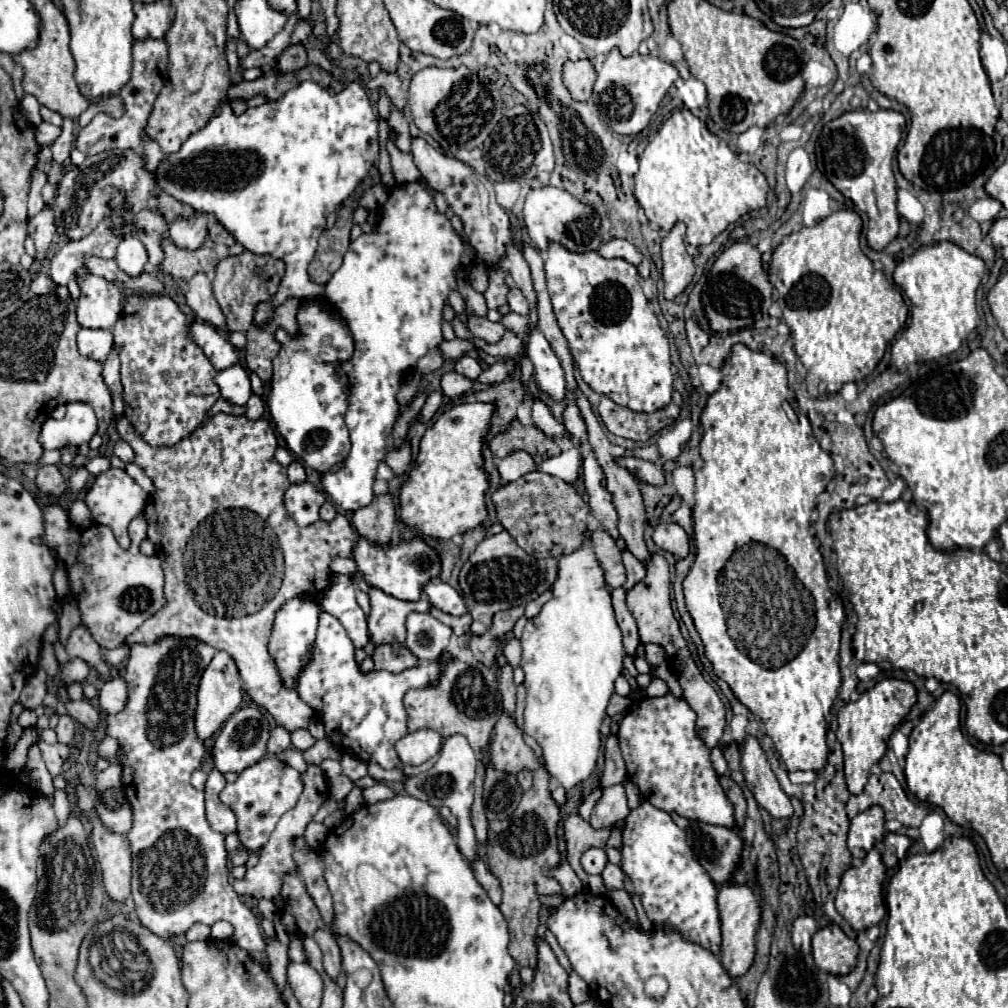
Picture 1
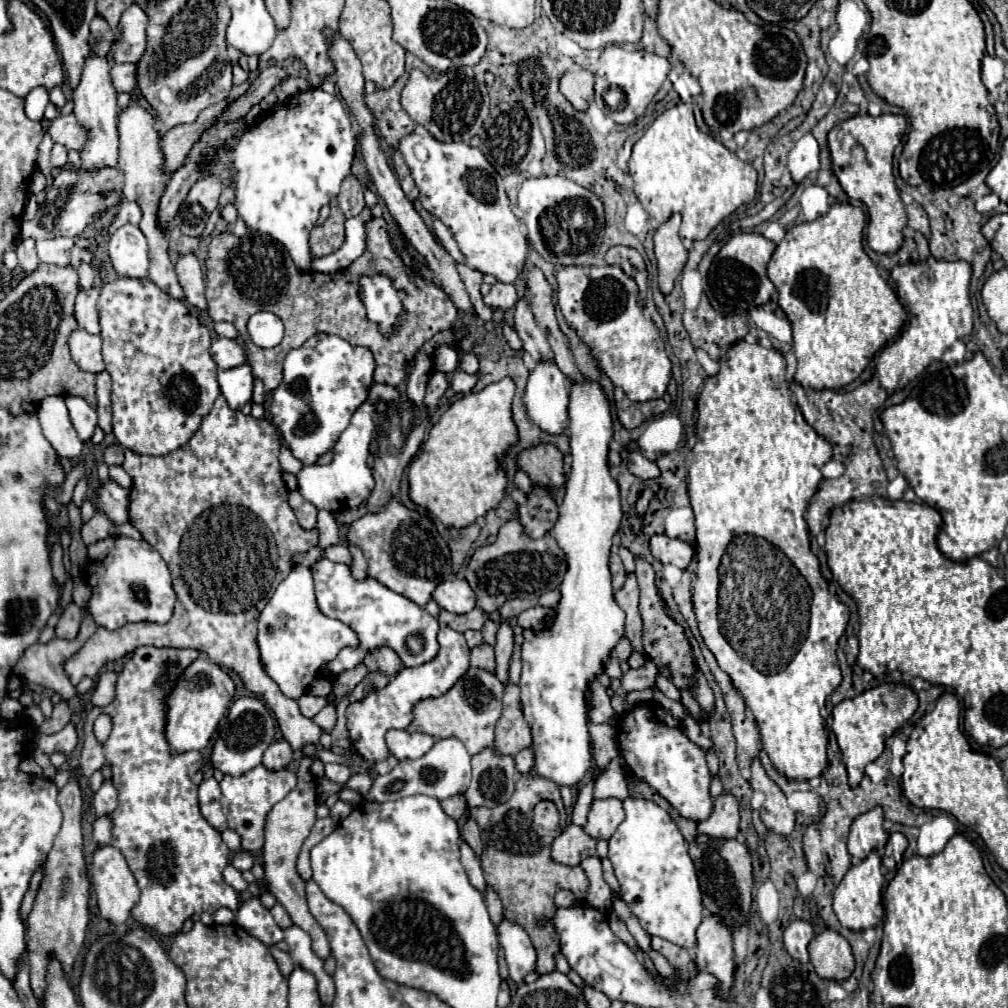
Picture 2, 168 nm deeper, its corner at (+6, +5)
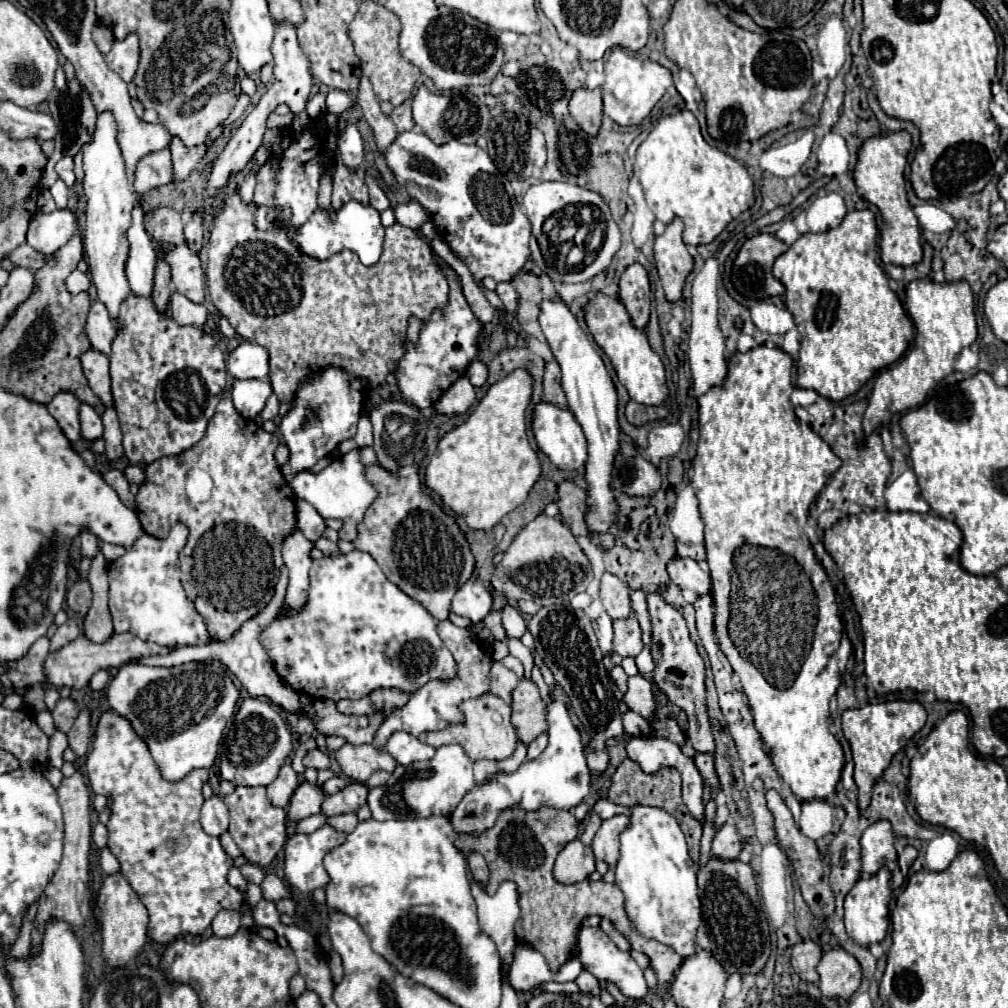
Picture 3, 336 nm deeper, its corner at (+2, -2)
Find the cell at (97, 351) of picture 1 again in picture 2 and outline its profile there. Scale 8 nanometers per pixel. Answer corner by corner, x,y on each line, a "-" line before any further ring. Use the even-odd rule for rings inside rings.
77,328
69,336
69,348
71,348
73,362
81,370
93,372
93,374
105,370
103,356
101,356
101,336
93,336
83,328

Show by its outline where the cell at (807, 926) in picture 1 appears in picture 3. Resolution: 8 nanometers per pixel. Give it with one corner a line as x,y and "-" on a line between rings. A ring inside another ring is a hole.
801,941
793,947
791,951
791,963
795,973
807,981
807,983
817,983
819,975
817,975
817,963
821,961
821,947
817,947
813,941

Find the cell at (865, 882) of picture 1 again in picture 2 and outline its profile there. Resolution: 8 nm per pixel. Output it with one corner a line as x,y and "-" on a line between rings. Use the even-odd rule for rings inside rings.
873,850
861,864
855,864
847,870
843,880
833,892
833,910
841,922
841,926
863,932
873,928
883,918
883,902
881,902
881,888
883,888
883,874
881,874
881,856

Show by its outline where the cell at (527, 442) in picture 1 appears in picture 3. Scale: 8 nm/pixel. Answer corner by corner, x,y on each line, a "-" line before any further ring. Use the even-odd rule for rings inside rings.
565,481
563,485
559,485
557,505
561,509
563,521
569,525
575,537
591,537
591,531
585,523
585,515
587,515
587,491
585,489
577,487
571,481

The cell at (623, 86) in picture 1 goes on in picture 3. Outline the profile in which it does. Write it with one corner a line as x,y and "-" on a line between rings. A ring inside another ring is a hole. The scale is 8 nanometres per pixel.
615,47
605,63
607,81
603,85
603,107
605,115
619,125
639,125
663,97
663,93
673,85
669,69
655,61
641,61
629,55
625,49

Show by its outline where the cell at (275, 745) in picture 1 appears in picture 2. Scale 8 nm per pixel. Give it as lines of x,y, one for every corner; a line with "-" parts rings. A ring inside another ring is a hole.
285,738
275,740
267,746
265,754
263,754
263,764
269,770
277,770
277,768
285,768
289,766
289,762
293,760
293,750
289,746
289,742

